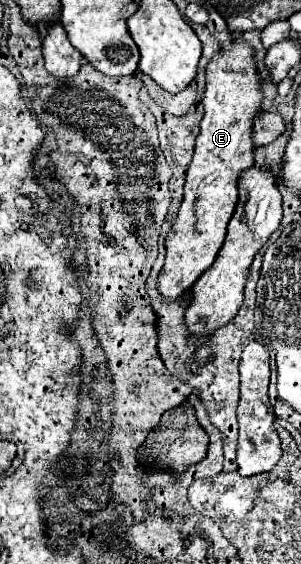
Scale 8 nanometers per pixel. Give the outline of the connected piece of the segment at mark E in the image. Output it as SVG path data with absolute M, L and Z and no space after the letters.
M235 39L231 41L229 49L215 53L207 65L207 89L203 93L205 115L201 121L201 133L197 135L195 155L187 169L185 197L179 207L179 215L165 239L165 265L157 277L159 293L165 299L185 295L199 275L211 267L225 241L225 229L239 199L239 177L243 171L255 165L255 145L251 133L253 121L261 113L261 103L263 91L255 65L255 51L247 41Z

